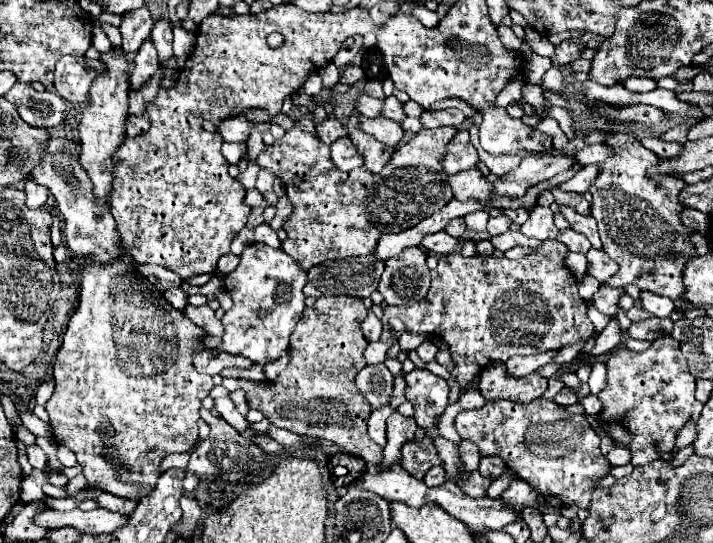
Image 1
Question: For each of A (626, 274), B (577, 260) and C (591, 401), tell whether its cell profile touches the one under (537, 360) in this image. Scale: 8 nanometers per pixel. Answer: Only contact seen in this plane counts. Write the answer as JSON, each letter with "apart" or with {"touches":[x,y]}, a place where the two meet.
{"A":"apart","B":"apart","C":"apart"}

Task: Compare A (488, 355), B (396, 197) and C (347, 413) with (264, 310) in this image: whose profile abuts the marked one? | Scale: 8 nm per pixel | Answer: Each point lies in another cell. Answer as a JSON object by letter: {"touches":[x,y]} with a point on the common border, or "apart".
{"A":"apart","B":{"touches":[294,259]},"C":{"touches":[295,327]}}

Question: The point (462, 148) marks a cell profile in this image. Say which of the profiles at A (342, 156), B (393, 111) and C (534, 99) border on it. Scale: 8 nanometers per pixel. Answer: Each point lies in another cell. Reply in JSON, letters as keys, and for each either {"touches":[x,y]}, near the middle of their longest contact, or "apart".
{"A":"apart","B":"apart","C":"apart"}

